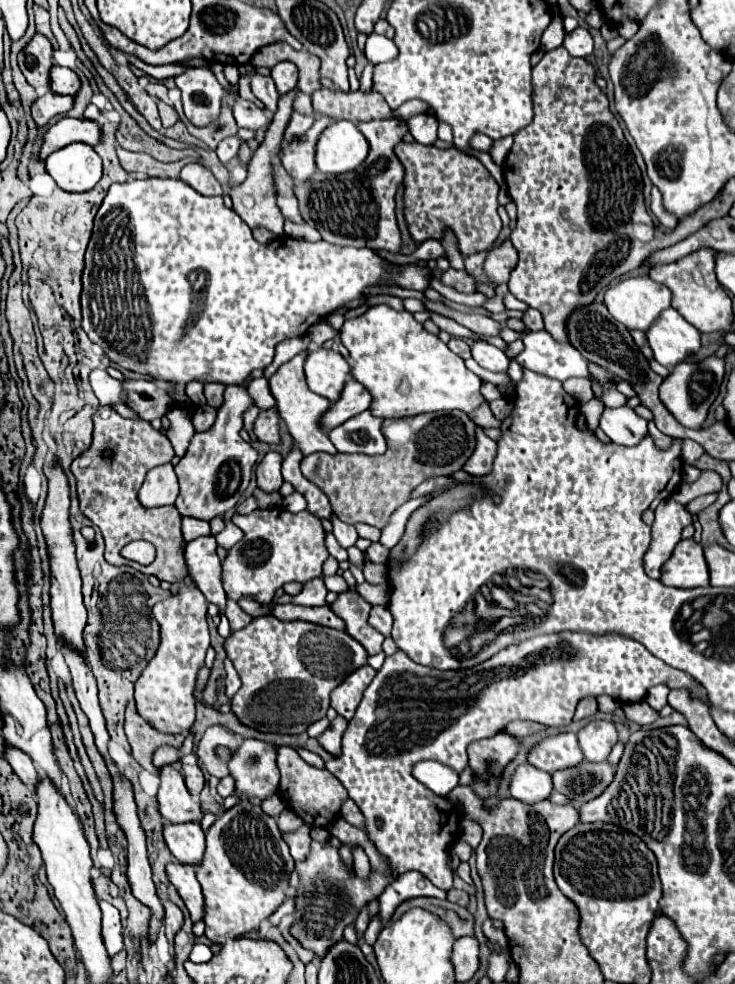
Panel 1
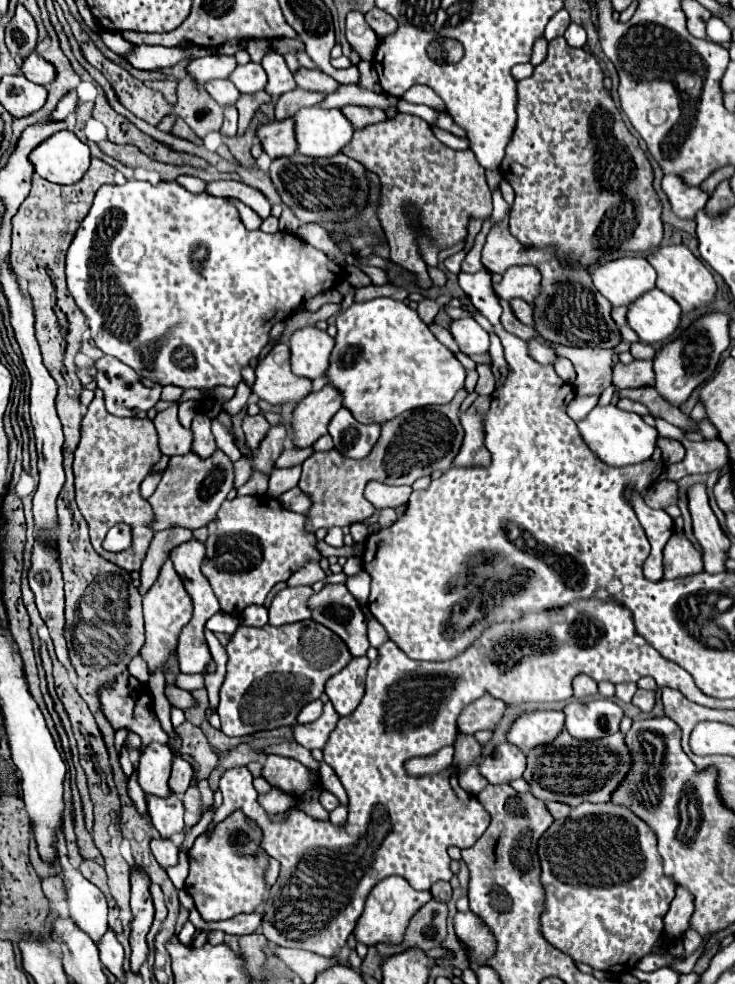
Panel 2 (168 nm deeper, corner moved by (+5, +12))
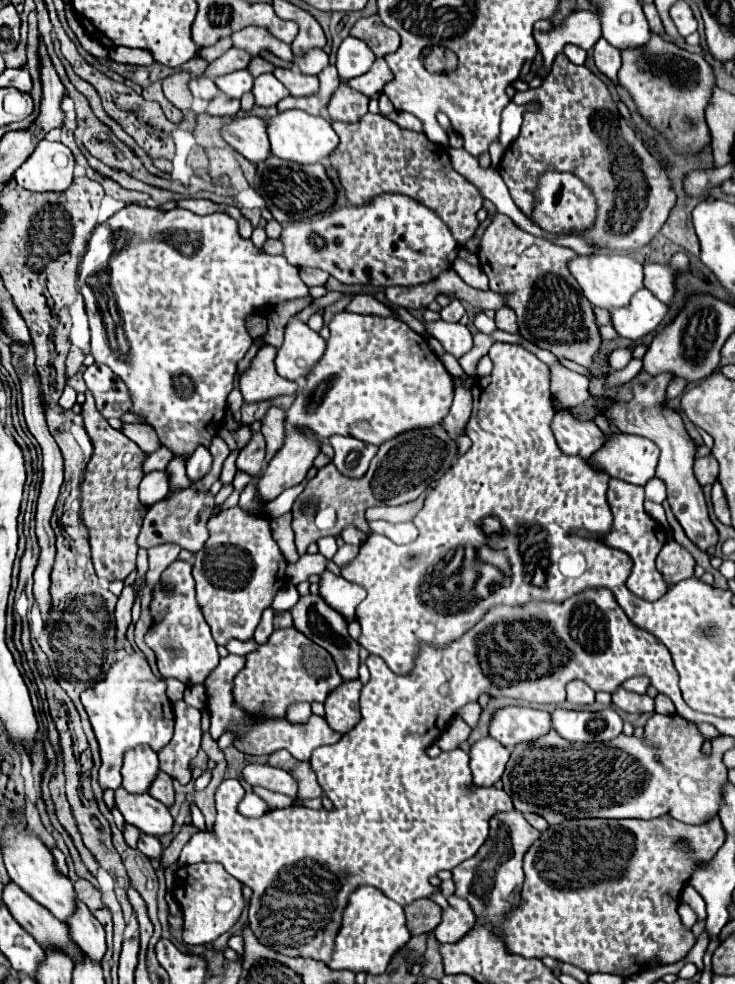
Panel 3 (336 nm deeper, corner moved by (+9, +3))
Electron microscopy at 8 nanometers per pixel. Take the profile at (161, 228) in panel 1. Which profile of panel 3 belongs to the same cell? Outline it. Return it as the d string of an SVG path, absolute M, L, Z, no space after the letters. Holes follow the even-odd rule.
M138 203L124 205L108 221L96 225L92 235L88 237L86 251L84 251L84 257L80 261L80 277L78 279L80 279L80 285L82 285L80 293L84 297L86 313L88 313L88 319L90 319L94 359L98 363L108 365L120 379L124 379L124 383L130 389L132 401L134 401L132 413L142 415L144 423L150 423L156 429L160 443L166 445L168 449L172 449L174 455L186 455L186 457L190 457L190 453L198 445L208 447L212 437L216 437L216 433L222 425L222 419L226 415L226 397L230 395L230 391L234 387L232 379L236 375L236 363L252 347L252 337L246 331L246 319L250 315L256 315L256 313L266 313L268 309L272 309L274 305L278 305L282 301L306 297L308 291L310 291L310 287L300 279L300 269L296 265L290 265L286 261L286 257L264 253L262 249L254 247L252 239L240 237L238 225L230 215L210 213L210 215L202 217L202 215L196 215L196 213L192 213L188 209L180 209L180 207L164 211L160 207L142 207Z

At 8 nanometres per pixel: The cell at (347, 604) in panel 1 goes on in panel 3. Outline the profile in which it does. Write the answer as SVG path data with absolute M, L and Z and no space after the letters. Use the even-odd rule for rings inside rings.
M306 595L306 597L300 597L300 601L292 607L292 617L294 617L294 627L300 633L304 633L308 639L312 639L318 645L322 645L334 657L338 673L344 679L356 679L358 677L360 643L350 637L350 633L348 633L348 621L338 611L334 611L322 597Z

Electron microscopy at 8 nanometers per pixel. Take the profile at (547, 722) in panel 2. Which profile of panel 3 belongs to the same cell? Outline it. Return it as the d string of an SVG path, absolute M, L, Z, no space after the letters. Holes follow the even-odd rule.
M504 707L498 709L490 723L490 737L500 741L506 749L514 749L520 743L536 741L552 729L552 717L542 709L528 707Z

